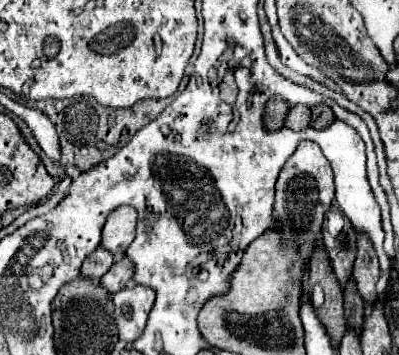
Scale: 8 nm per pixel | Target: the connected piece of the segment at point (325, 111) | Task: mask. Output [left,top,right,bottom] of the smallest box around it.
[311,104,333,130]

